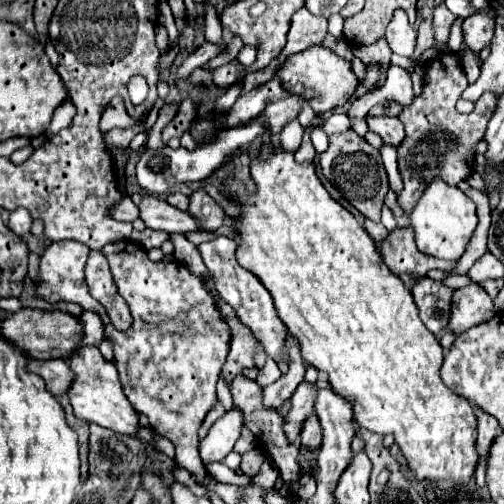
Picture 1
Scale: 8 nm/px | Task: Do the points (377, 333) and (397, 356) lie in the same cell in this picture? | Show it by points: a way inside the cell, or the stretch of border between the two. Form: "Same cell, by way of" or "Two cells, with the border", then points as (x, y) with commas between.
Same cell, by way of (383, 347)

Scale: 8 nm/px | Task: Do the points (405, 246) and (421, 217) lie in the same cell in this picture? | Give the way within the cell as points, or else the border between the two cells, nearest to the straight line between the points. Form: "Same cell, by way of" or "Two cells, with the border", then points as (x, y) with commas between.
Two cells, with the border (410, 226), (412, 226), (412, 234), (414, 235), (415, 245), (421, 253), (439, 259), (457, 261)

